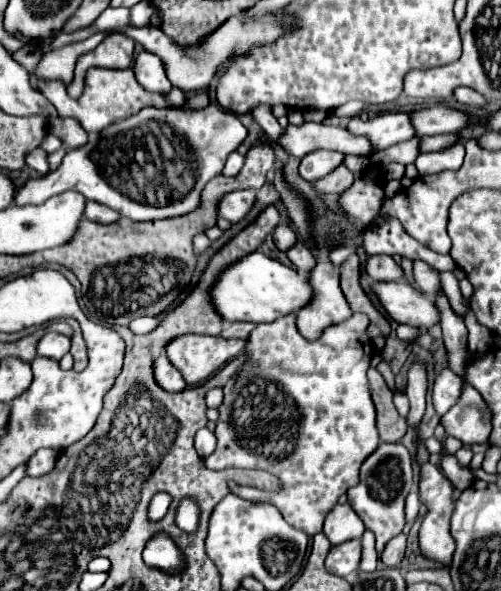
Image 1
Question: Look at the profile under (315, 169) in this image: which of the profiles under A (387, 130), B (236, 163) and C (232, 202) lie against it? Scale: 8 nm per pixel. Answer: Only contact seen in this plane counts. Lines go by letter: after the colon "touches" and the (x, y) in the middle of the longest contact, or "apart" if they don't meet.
A: apart
B: apart
C: apart

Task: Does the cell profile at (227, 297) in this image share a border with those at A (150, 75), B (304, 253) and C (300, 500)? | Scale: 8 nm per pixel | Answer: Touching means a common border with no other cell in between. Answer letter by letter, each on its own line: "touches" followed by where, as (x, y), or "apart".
A: apart
B: touches (299, 271)
C: touches (276, 319)

